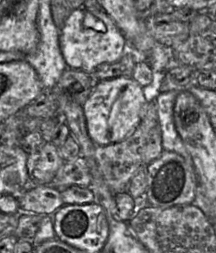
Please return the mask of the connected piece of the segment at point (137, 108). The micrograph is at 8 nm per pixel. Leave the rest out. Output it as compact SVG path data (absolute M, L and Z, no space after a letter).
M132 77L100 80L82 105L91 140L96 145L106 146L126 139L139 125L146 103L143 87Z

